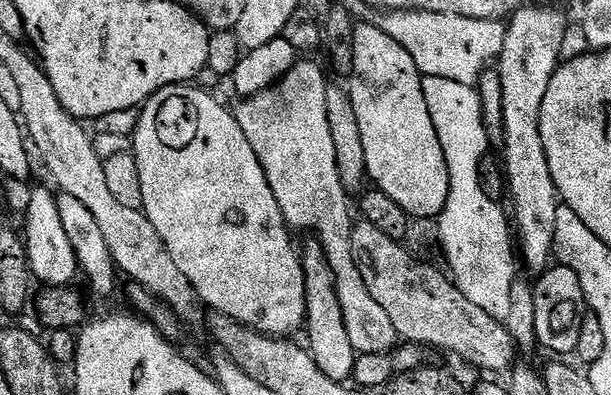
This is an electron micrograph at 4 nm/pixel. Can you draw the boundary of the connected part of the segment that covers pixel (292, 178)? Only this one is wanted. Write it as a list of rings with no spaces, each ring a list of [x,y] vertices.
[[[297,60],[296,66],[278,85],[271,85],[253,97],[243,98],[239,102],[240,106],[235,106],[234,116],[238,127],[242,127],[242,135],[246,135],[250,147],[254,147],[258,163],[262,163],[266,183],[270,183],[270,191],[274,191],[274,199],[278,199],[278,207],[289,230],[305,229],[305,234],[315,235],[322,243],[326,259],[334,271],[338,299],[342,303],[342,316],[346,319],[346,335],[350,335],[350,343],[357,354],[391,354],[397,348],[398,336],[381,304],[366,289],[351,247],[354,218],[348,210],[350,193],[342,187],[342,179],[338,179],[334,139],[330,135],[330,123],[326,120],[326,91],[329,84],[329,78],[324,78],[323,71],[314,62]]]

